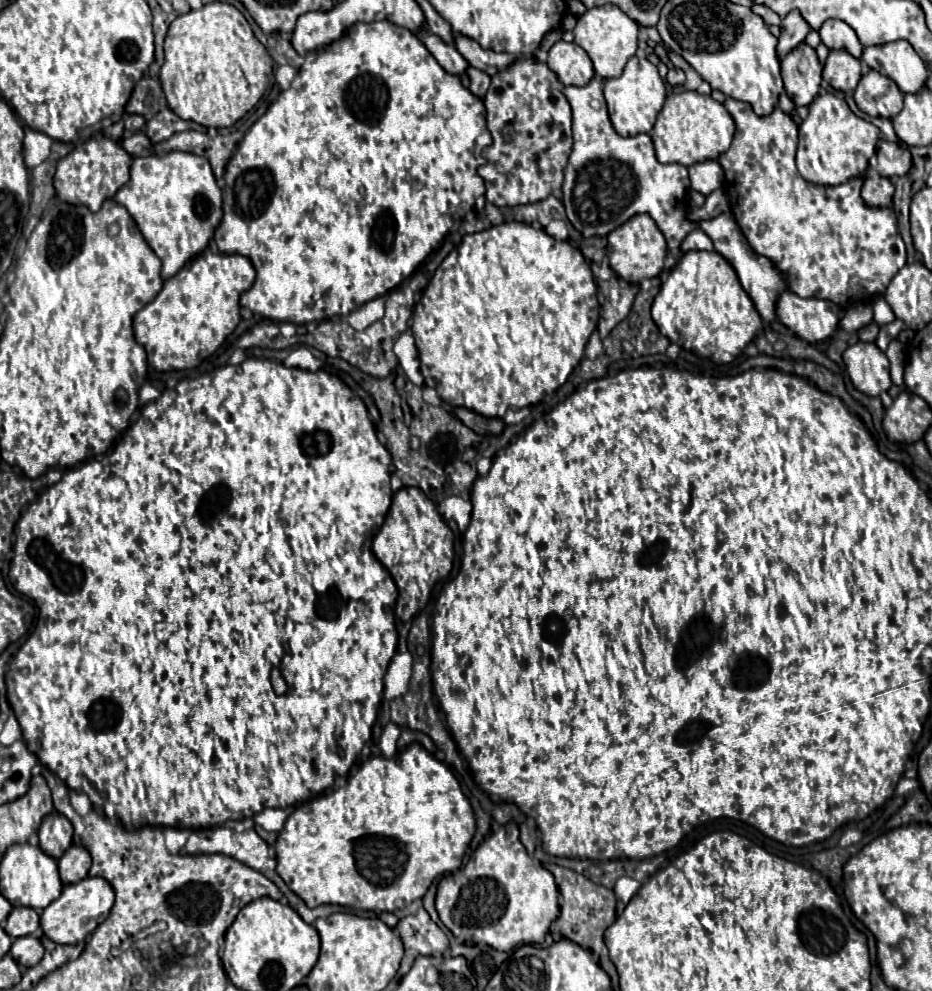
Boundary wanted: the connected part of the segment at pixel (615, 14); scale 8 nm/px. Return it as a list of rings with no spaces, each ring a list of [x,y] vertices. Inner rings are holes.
[[[604,4],[598,8],[590,8],[586,14],[578,18],[574,28],[574,42],[586,50],[594,64],[594,74],[600,78],[616,78],[622,74],[628,58],[636,54],[638,44],[638,24],[626,16],[618,6]]]

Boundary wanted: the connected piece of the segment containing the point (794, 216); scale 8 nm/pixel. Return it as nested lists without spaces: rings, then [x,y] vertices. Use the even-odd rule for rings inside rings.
[[[726,98],[724,102],[726,110],[730,112],[730,116],[734,118],[736,122],[736,132],[734,132],[734,140],[732,140],[732,146],[728,152],[724,152],[718,162],[720,166],[724,168],[724,174],[726,174],[726,194],[728,194],[728,200],[730,200],[730,206],[732,206],[732,212],[734,212],[734,218],[738,222],[738,226],[742,228],[746,240],[750,242],[750,246],[762,254],[762,256],[768,256],[782,272],[788,274],[788,288],[790,292],[798,294],[800,298],[822,298],[822,300],[830,300],[834,304],[838,304],[840,308],[850,308],[854,306],[856,302],[860,300],[872,300],[874,296],[880,296],[884,294],[888,282],[894,278],[896,270],[900,270],[904,264],[906,264],[906,248],[904,248],[904,240],[898,232],[898,222],[896,222],[896,216],[890,208],[870,208],[864,204],[864,200],[860,198],[860,188],[862,188],[862,182],[864,182],[864,176],[858,176],[858,178],[852,178],[848,180],[846,184],[840,184],[840,186],[816,186],[816,184],[808,184],[796,170],[796,146],[798,146],[798,126],[796,122],[784,114],[780,108],[776,108],[770,116],[756,116],[752,106],[748,106],[746,102],[740,102],[740,100],[734,100],[734,98]]]

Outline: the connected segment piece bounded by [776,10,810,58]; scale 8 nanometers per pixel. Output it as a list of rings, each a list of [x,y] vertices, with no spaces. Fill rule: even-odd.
[[[798,10],[790,12],[780,22],[780,36],[778,36],[778,46],[776,46],[778,58],[784,58],[790,50],[794,50],[798,44],[802,44],[808,32],[810,32],[810,26],[804,22],[800,12]]]

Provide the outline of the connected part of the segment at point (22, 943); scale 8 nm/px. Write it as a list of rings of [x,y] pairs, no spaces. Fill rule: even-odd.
[[[28,936],[28,938],[16,938],[10,948],[10,956],[24,968],[36,966],[42,956],[44,956],[44,946],[40,944],[38,938]]]

